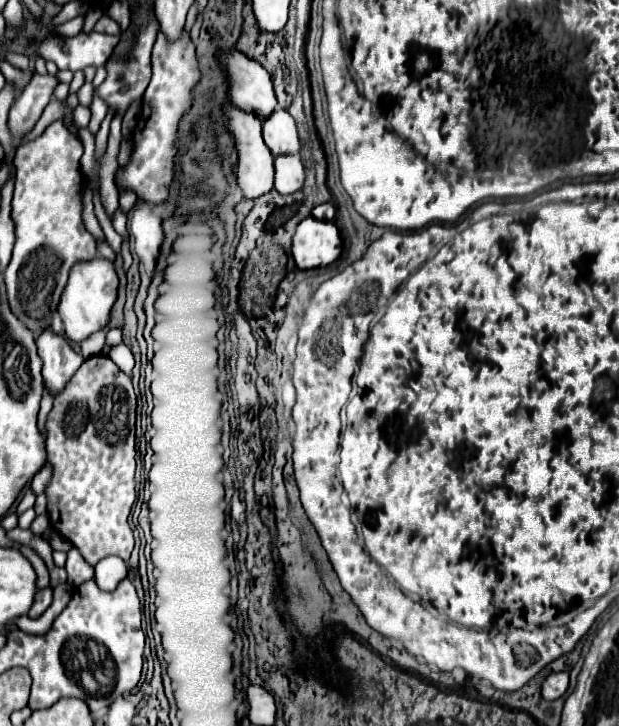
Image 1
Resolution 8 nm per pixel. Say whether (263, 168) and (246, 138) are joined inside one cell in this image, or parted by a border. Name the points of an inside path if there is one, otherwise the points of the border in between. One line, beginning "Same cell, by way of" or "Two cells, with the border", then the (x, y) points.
Same cell, by way of (255, 151)

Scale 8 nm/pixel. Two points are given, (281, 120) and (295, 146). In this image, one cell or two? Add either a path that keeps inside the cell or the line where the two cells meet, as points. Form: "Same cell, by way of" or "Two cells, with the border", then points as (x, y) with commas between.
Same cell, by way of (285, 133)

